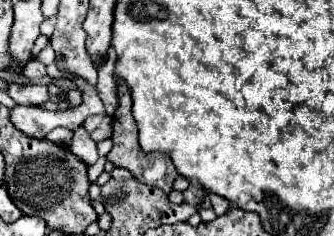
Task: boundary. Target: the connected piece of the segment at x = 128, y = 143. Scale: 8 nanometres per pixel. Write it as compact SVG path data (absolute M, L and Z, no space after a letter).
M119 83L119 107L113 115L113 149L107 153L107 159L111 163L115 163L117 167L125 167L133 173L133 177L145 185L157 187L165 193L173 191L173 181L177 179L177 169L173 167L173 161L165 155L165 153L143 153L137 141L137 123L133 119L133 111L131 111L131 95L129 95L129 87L125 87L125 83Z

